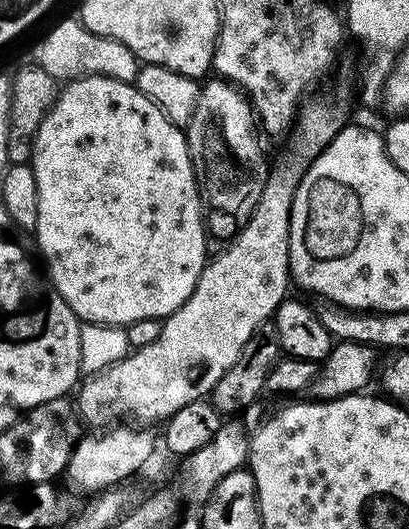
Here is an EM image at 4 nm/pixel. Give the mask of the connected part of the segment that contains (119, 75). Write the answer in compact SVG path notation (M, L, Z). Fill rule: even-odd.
M81 20L62 21L46 33L38 45L36 63L60 83L77 81L79 77L115 77L121 81L137 82L140 62L124 43L111 37L96 35Z

